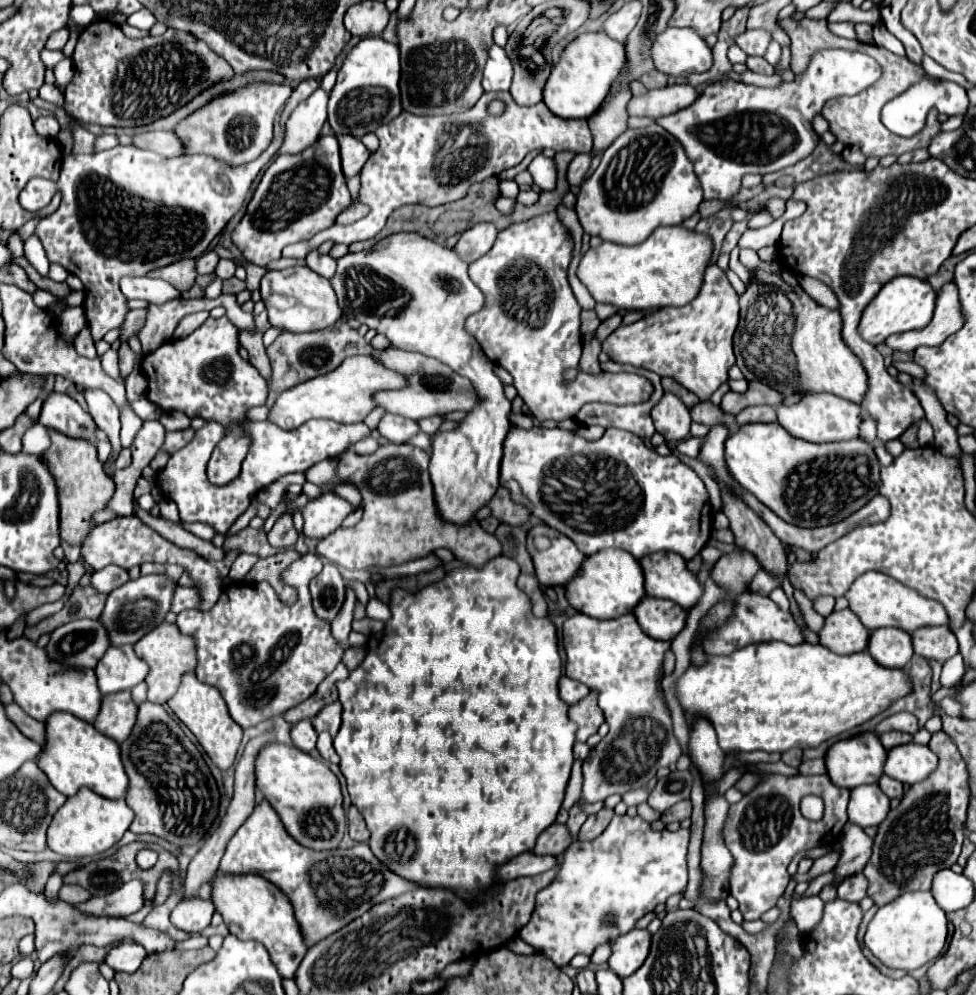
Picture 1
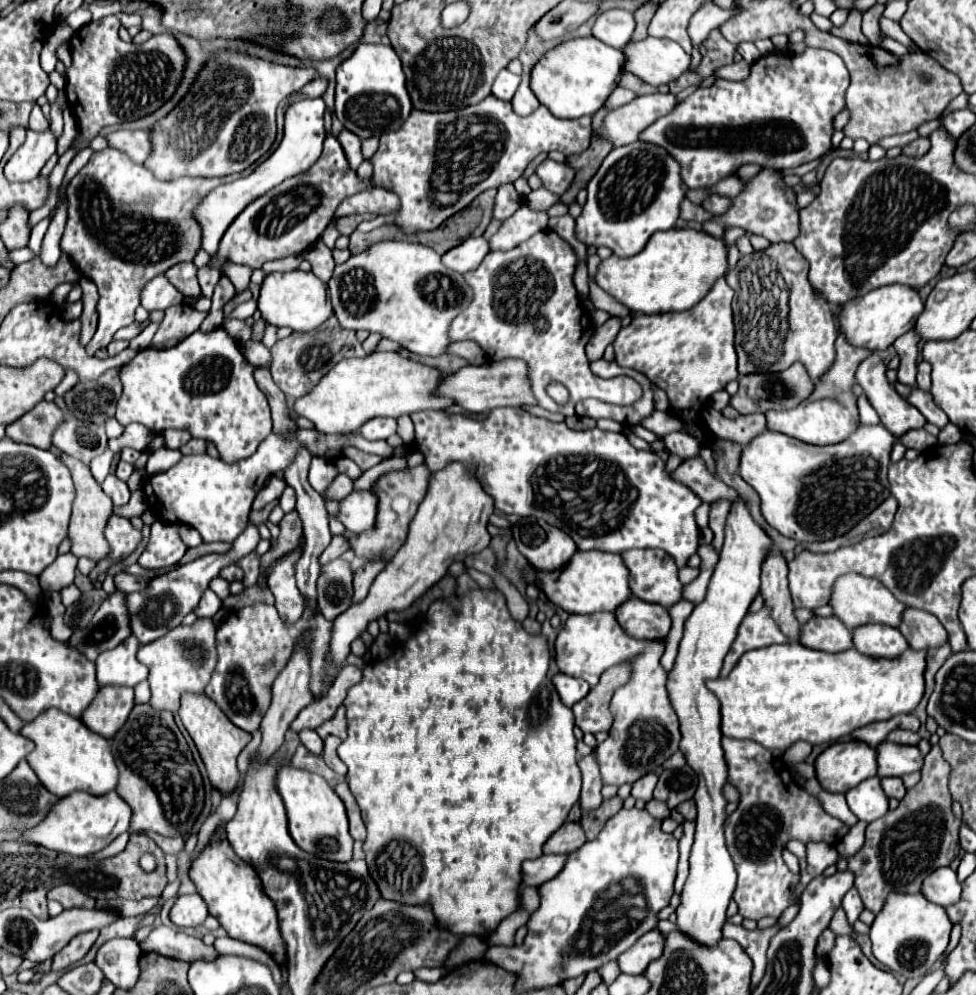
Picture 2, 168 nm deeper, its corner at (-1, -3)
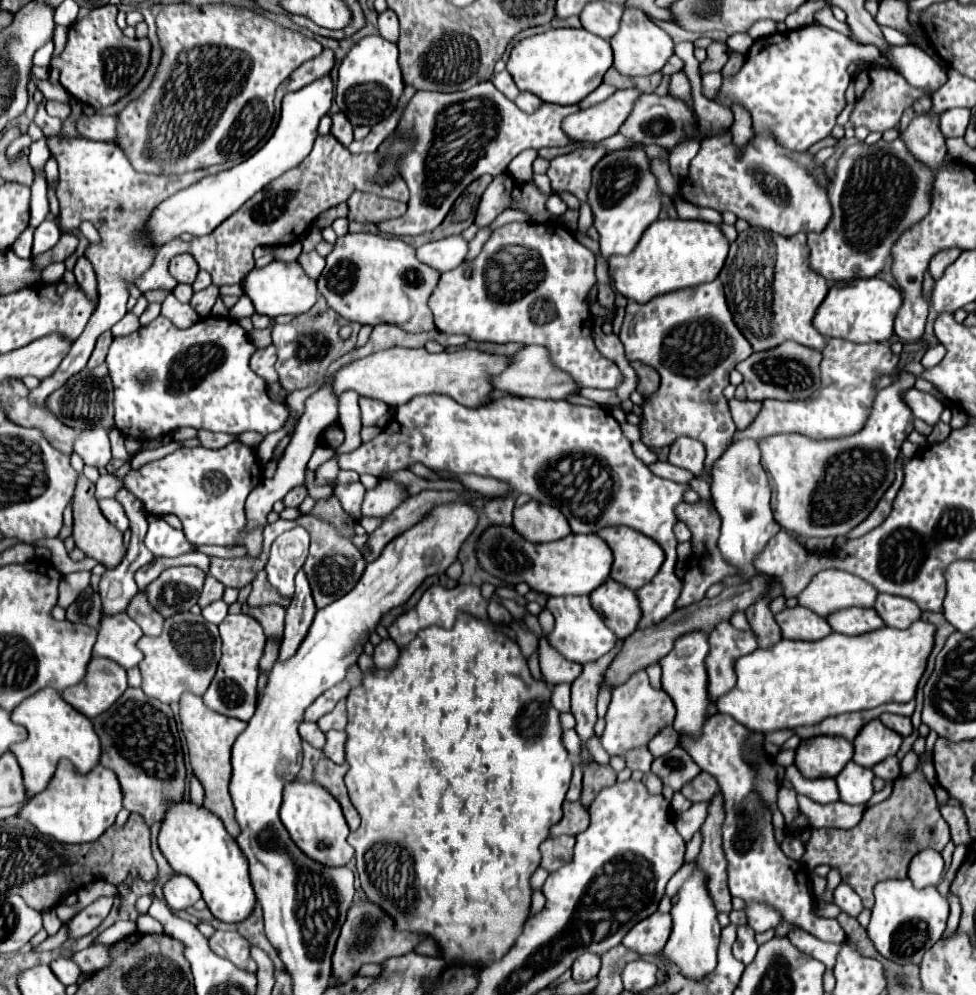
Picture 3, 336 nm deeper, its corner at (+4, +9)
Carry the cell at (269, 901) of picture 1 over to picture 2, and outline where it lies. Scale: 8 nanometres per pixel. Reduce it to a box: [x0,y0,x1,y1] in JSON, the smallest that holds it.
[188,839,284,961]

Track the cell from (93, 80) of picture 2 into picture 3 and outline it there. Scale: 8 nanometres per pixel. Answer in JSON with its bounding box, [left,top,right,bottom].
[51,5,151,109]

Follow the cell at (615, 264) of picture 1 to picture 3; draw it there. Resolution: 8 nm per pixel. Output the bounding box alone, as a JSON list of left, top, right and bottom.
[609,219,729,303]

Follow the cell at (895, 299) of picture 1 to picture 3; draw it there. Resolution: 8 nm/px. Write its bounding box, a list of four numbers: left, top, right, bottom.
[813,279,901,343]

